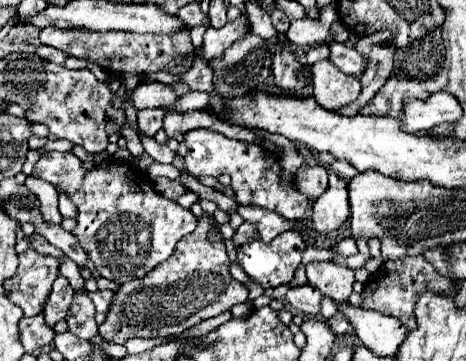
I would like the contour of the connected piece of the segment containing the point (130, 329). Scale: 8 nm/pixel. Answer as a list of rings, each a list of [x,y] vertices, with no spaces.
[[[212,215],[198,217],[196,229],[178,241],[168,263],[160,263],[160,267],[152,269],[146,277],[134,279],[114,293],[106,321],[98,327],[98,334],[118,345],[130,337],[172,337],[184,333],[204,319],[232,309],[238,303],[246,303],[248,289],[230,275],[230,259],[226,255],[224,241],[212,243],[208,239],[208,233],[218,228]]]

